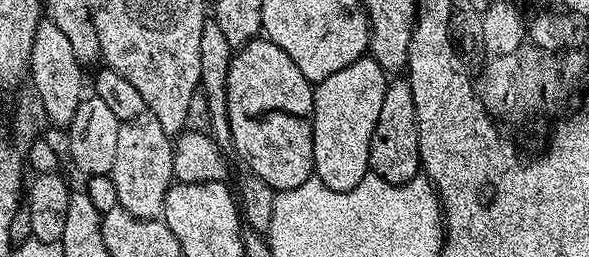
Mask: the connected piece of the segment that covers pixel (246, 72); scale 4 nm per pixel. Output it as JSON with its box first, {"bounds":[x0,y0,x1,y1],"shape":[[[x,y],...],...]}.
{"bounds":[227,37,314,192],"shape":[[[264,37],[252,39],[250,43],[245,44],[234,54],[231,69],[227,75],[227,115],[229,117],[231,147],[232,150],[235,149],[241,154],[242,161],[249,166],[248,170],[252,174],[258,175],[263,181],[267,181],[267,185],[271,185],[276,192],[299,189],[299,185],[303,185],[303,181],[314,178],[312,155],[313,92],[314,84],[309,83],[307,77],[303,77],[303,73],[299,73],[299,65],[295,65],[295,61],[291,61],[291,57],[287,57],[287,53],[283,53],[283,49],[279,49],[279,45],[275,45],[269,39]]]}

